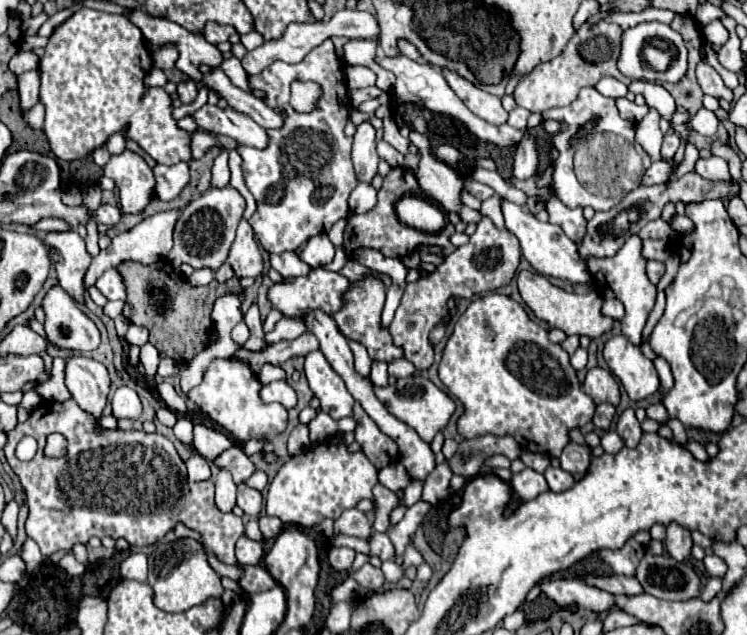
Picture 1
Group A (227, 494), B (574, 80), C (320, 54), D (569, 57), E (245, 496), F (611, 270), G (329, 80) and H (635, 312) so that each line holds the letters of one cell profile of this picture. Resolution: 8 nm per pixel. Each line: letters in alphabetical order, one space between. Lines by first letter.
A
B D
C G
E
F H

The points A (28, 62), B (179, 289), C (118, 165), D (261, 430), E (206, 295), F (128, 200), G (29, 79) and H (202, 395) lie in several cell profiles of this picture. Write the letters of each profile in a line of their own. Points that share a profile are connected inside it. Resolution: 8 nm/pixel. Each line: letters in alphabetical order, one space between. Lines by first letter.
A
B E
C F
D H
G

